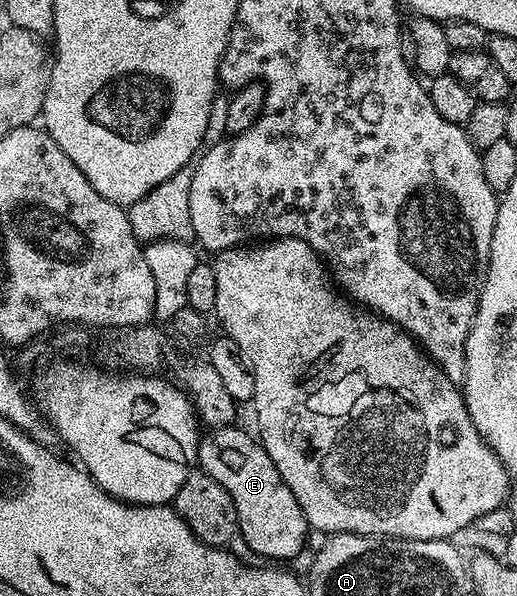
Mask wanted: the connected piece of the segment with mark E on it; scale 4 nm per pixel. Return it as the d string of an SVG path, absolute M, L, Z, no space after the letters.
M238 425L218 427L212 433L200 436L197 445L197 463L200 470L207 472L227 493L231 493L231 501L235 501L237 514L237 529L240 538L245 538L245 543L257 555L262 555L265 561L281 561L277 559L293 559L305 547L305 538L311 535L311 528L303 509L299 509L299 501L295 501L295 493L287 489L285 482L279 477L279 469L275 469L275 461L267 457L267 449L252 434L248 435Z

